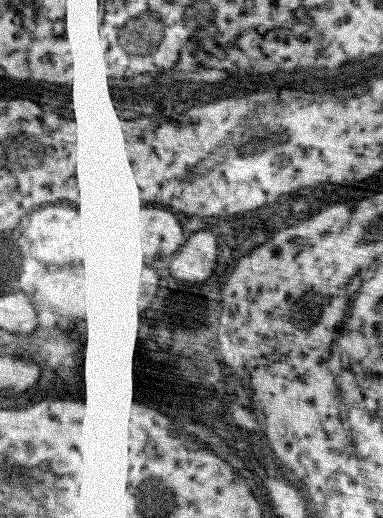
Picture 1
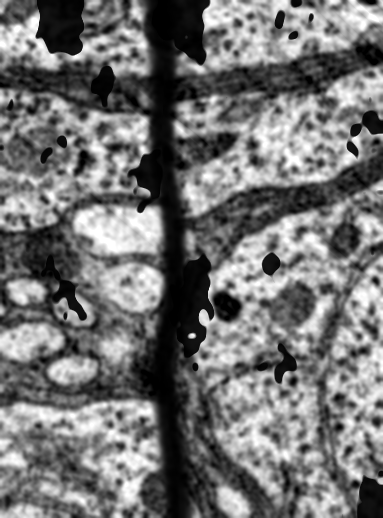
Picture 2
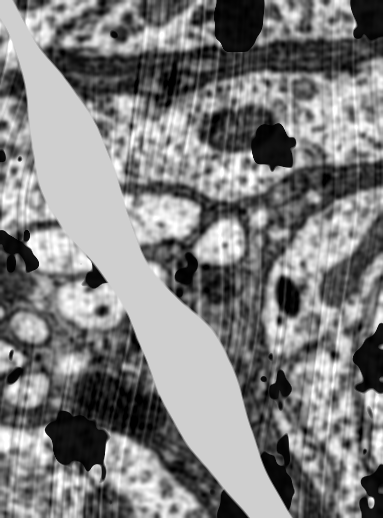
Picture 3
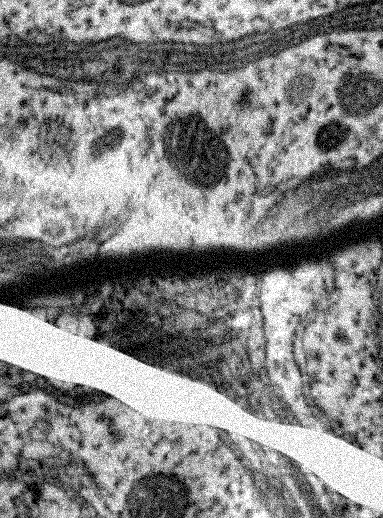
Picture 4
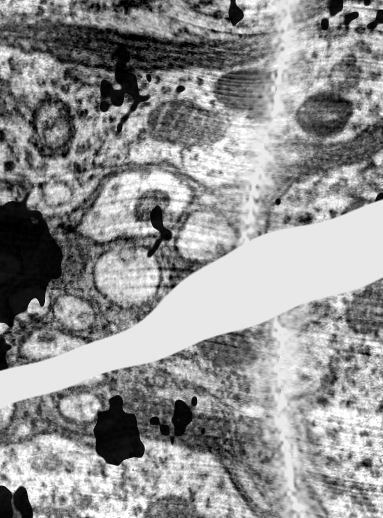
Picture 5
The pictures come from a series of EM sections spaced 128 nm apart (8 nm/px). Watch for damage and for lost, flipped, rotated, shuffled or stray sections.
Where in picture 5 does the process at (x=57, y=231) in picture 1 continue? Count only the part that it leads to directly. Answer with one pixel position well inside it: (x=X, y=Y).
(x=145, y=199)

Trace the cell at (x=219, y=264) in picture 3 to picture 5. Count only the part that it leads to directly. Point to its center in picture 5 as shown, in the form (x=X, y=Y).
(x=206, y=235)

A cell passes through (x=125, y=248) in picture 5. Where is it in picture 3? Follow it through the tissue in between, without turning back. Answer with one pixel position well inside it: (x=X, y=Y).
(x=99, y=304)

